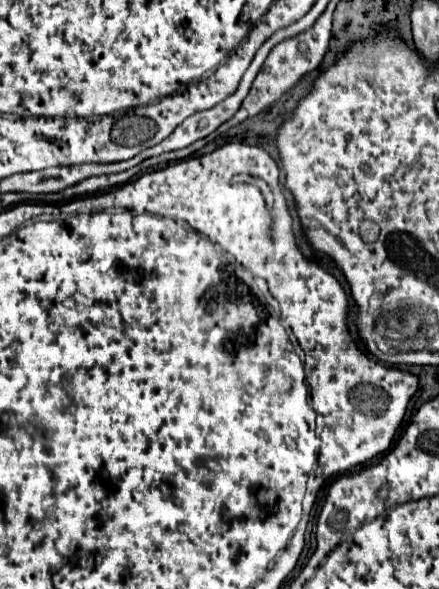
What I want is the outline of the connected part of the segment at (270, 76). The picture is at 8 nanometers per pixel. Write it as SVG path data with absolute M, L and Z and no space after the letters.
M316 21L308 31L300 33L300 35L296 35L296 37L290 37L290 39L280 41L280 43L272 49L272 53L268 55L268 59L264 61L260 73L256 75L256 79L254 79L254 83L252 83L252 87L250 87L248 97L242 101L242 107L240 107L238 113L236 113L232 119L228 119L224 125L228 125L228 129L230 129L230 127L242 123L244 119L258 115L262 109L266 109L266 107L270 107L274 101L278 101L292 85L296 85L302 75L314 71L314 69L320 65L320 61L322 61L322 57L324 57L324 53L326 53L326 49L328 49L328 41L330 41L330 35L332 35L330 31L332 31L332 21Z

